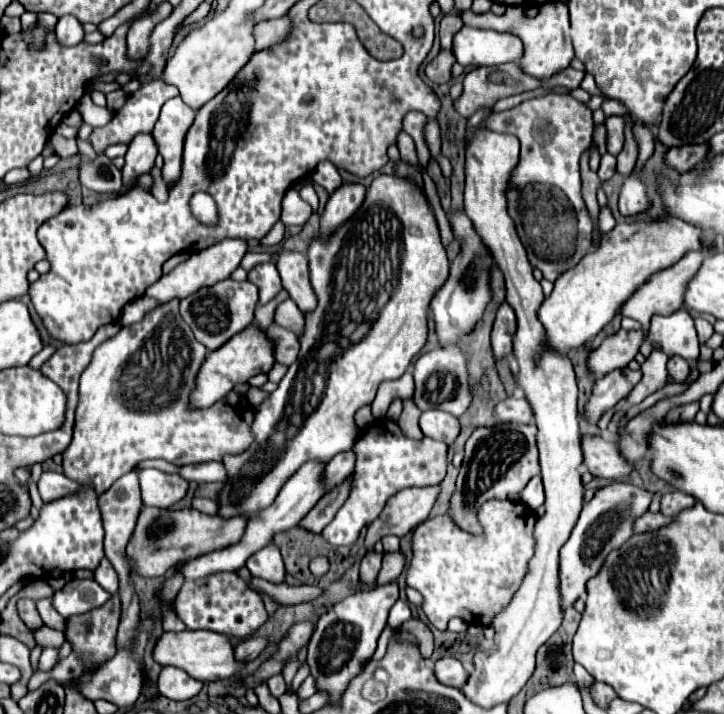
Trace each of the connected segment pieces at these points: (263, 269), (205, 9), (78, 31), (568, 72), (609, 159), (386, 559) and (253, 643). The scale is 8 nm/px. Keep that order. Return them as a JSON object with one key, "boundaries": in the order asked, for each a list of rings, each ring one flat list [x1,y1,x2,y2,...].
{"boundaries":[[[262,263,256,265,252,271,248,271,248,281,258,285,260,291,260,305,266,305,276,297,276,293,282,289,280,275,274,263]],[[204,1,199,7,187,16,184,21,178,26,177,31,189,24,197,24,205,19,211,9,211,4]],[[62,17,58,19,58,25,56,25,56,41,60,45,66,45,66,47,72,47,72,45,78,45,84,37,84,31,82,31,82,25,76,17]],[[566,67,566,69,558,71,554,77,550,77,550,79,546,81,546,87,550,87,550,89,552,89,552,87,576,89,576,87,580,85,582,77,584,77,584,71,576,71,576,69,572,69,572,67]],[[604,153,602,155,602,161,600,161,600,169,598,169,598,177,600,181,608,181,612,175,616,173,616,157,610,155,610,153]],[[402,551,384,553,382,569,380,569,380,575,378,575,378,585,384,585,384,583,390,583,390,581,398,579,398,575,404,569,404,565,406,565,406,559,404,559]],[[250,637,250,639,244,639,236,651,238,651,238,663,246,663,246,661,252,661,260,655,260,651,266,647,266,639,262,637]]]}

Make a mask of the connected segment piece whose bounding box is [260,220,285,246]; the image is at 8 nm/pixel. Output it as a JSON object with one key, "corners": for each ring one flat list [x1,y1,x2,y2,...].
{"corners":[[278,221,269,233,260,241,265,246,273,246,280,243,284,238,285,226,282,221]]}

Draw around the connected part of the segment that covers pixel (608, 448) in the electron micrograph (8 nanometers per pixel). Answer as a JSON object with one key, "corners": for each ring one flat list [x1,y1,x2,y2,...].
{"corners":[[582,435,582,453,584,453,584,465,594,477,622,477,628,475,634,467,632,463,624,461,624,457,618,453,618,447,600,437,600,435]]}

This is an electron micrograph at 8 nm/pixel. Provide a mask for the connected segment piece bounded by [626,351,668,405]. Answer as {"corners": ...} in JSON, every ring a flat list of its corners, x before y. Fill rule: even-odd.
{"corners":[[652,351,652,355,641,365,642,381,626,397,628,405,642,403,648,395,652,395,666,385,666,379,668,379,666,361,668,357,662,351]]}

